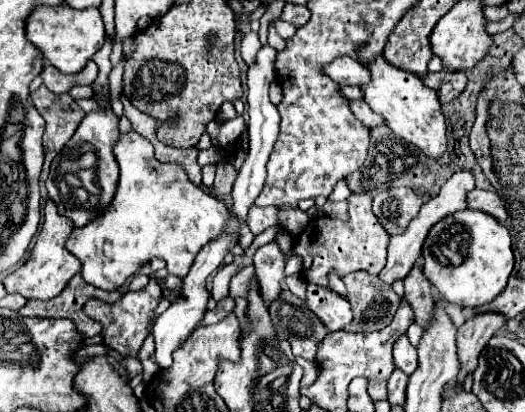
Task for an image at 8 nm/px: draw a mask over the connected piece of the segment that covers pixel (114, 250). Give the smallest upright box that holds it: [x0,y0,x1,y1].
[67,131,229,289]

